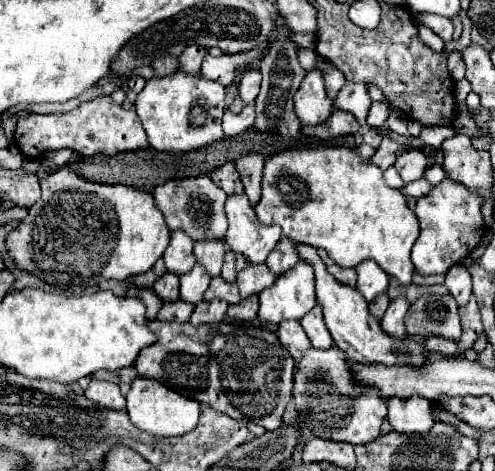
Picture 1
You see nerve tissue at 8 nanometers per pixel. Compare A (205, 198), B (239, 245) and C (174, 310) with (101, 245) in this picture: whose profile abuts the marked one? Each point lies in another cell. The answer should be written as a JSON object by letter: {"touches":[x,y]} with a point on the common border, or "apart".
{"A":{"touches":[161,212]},"B":"apart","C":"apart"}

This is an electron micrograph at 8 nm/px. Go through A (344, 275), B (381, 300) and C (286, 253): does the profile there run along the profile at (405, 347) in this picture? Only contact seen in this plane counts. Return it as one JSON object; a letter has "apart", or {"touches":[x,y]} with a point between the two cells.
{"A":{"touches":[332,274]},"B":{"touches":[371,312]},"C":{"touches":[297,251]}}

